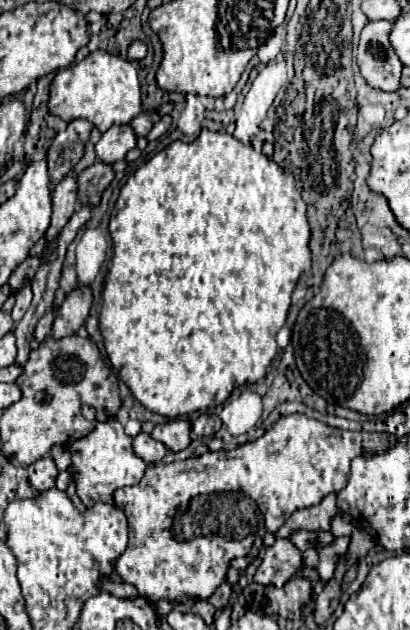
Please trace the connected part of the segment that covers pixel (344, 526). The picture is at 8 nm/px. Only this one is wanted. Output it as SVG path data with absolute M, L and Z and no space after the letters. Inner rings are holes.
M336 514L334 520L332 520L332 530L330 530L334 536L348 536L352 532L352 522L342 516L342 514Z

